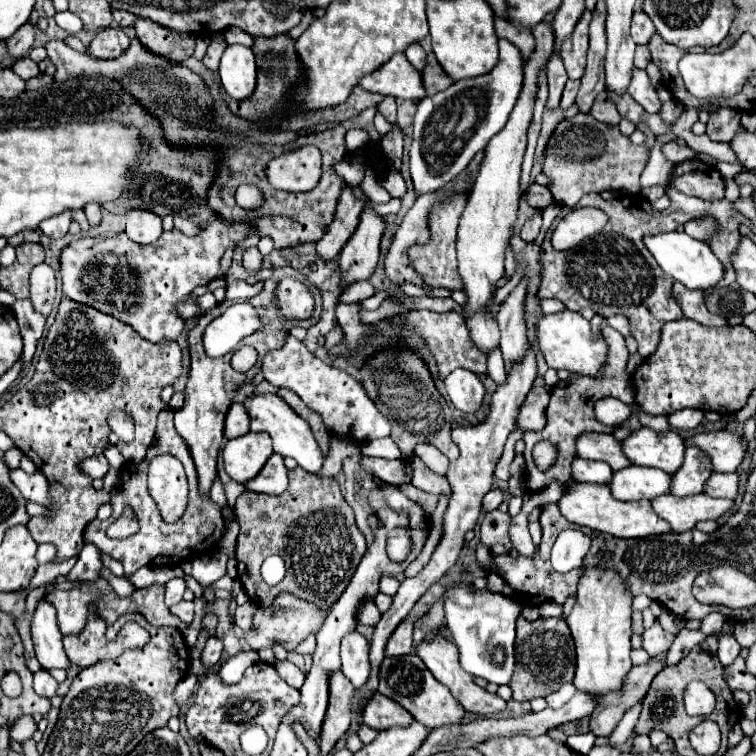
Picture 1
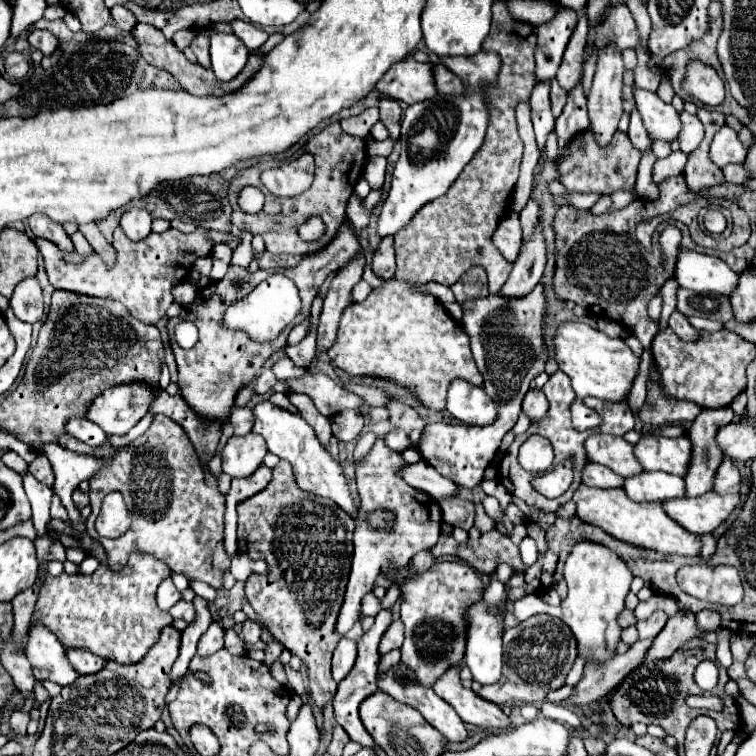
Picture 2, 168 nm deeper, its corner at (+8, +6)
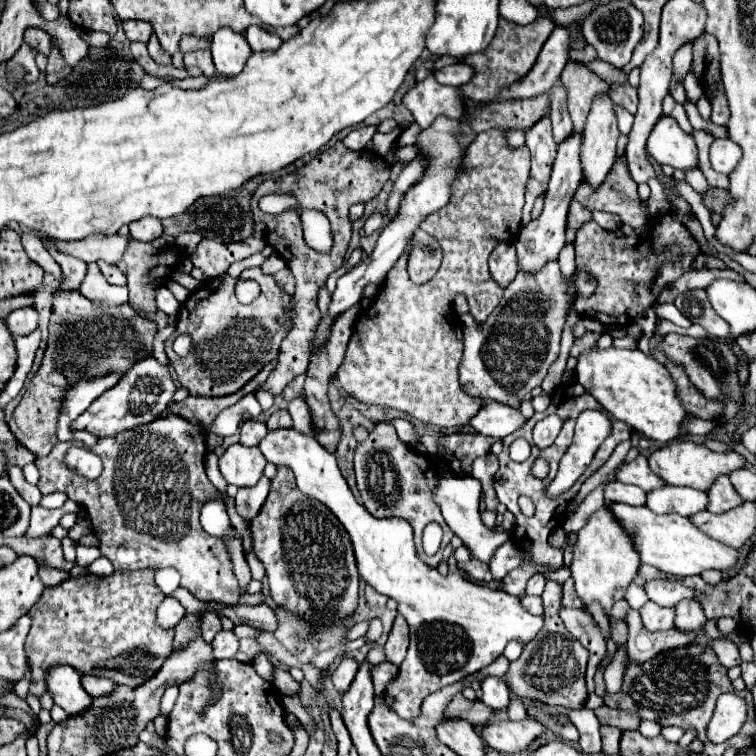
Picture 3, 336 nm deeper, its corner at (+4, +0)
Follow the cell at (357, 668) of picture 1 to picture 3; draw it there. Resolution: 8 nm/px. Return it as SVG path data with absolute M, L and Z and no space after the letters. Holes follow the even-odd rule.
M345 656L341 660L341 664L337 666L337 670L333 672L331 680L333 680L333 686L341 692L345 692L349 688L349 684L353 682L355 678L355 672L357 672L357 660L351 658L351 656Z

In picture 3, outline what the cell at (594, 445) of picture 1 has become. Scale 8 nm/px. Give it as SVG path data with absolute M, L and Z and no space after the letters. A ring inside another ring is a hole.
M643 454L637 456L637 460L633 462L627 462L627 464L621 464L617 470L615 470L615 478L623 484L635 484L639 488L643 488L645 492L653 490L653 488L659 488L663 486L665 482L651 472L649 464L647 464L647 458Z

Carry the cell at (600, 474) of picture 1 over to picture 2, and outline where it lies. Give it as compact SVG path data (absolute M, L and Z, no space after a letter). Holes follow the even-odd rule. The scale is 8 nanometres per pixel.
M589 462L583 470L583 482L593 488L623 488L625 478L619 478L619 474L607 470L605 466Z

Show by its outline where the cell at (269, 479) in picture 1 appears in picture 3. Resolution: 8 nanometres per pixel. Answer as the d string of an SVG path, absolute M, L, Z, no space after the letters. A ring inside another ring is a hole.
M265 476L251 488L239 488L235 496L235 506L243 520L251 520L259 512L259 508L263 506L263 500L267 498L269 488L271 488L271 480Z

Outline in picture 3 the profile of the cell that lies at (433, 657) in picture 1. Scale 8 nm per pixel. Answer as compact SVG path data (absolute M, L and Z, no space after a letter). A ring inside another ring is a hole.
M523 718L519 722L499 720L481 728L481 738L499 752L521 752L527 750L529 742L543 734L543 726L533 718Z

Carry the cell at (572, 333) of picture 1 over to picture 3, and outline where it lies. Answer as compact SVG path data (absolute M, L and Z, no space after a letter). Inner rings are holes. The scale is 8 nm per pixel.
M593 346L577 358L575 380L587 388L613 418L629 424L647 438L669 442L681 436L679 426L687 412L675 394L671 374L661 362L645 356L641 350L619 350L613 346L599 350Z

